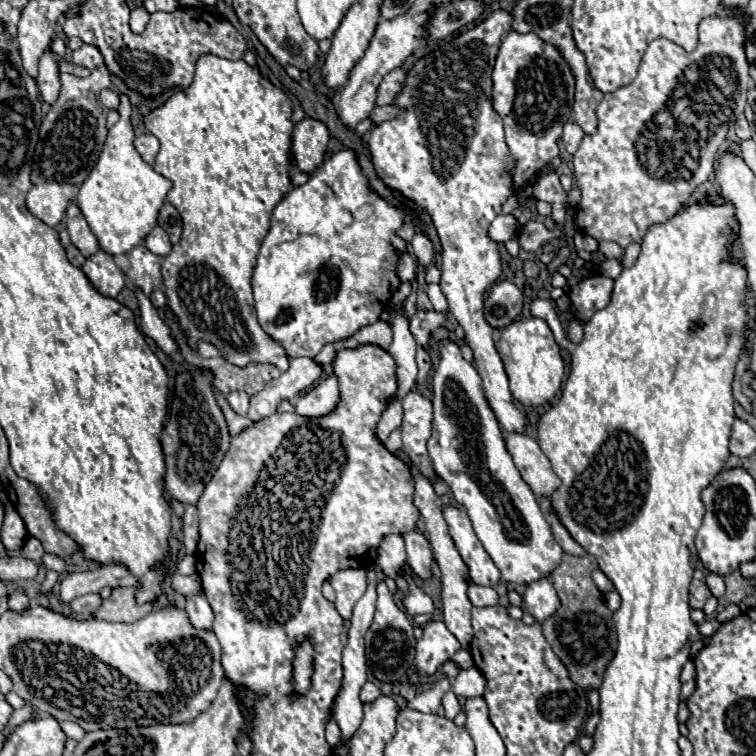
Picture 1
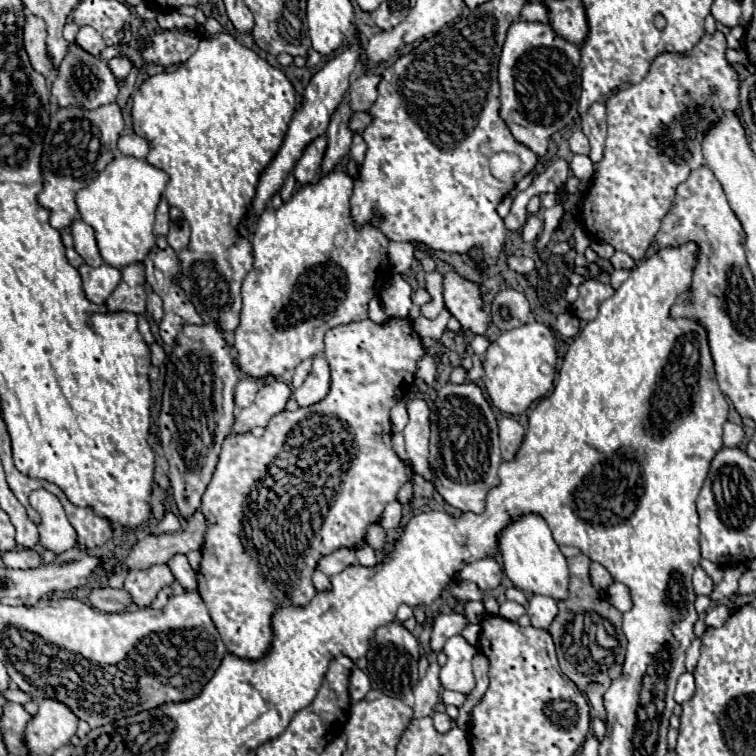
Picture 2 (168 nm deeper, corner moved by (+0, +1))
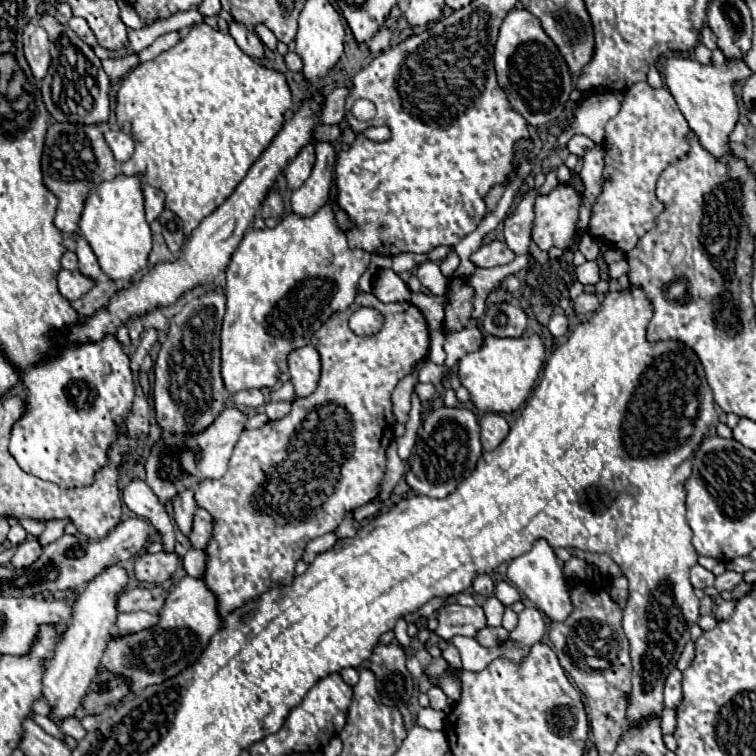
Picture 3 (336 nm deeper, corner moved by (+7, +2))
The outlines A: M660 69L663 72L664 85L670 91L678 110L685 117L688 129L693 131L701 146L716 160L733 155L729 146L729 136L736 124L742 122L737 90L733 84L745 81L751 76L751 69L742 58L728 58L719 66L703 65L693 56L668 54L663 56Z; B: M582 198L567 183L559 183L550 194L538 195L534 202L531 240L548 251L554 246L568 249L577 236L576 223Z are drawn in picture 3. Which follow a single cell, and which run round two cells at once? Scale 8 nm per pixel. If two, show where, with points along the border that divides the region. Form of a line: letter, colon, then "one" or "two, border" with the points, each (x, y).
A: one
B: one

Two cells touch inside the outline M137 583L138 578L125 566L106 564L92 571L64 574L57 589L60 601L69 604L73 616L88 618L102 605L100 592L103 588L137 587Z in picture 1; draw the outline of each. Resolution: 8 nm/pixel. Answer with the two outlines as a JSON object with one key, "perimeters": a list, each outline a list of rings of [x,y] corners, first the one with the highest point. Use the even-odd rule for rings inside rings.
{"perimeters":[[[[119,564],[99,565],[95,570],[67,573],[60,578],[58,595],[60,601],[69,604],[79,596],[100,593],[103,588],[137,587],[138,578],[125,566]]],[[[100,593],[86,594],[79,596],[69,603],[69,607],[73,616],[77,615],[80,618],[88,618],[91,612],[95,612],[100,605],[102,605],[103,598]]]]}

